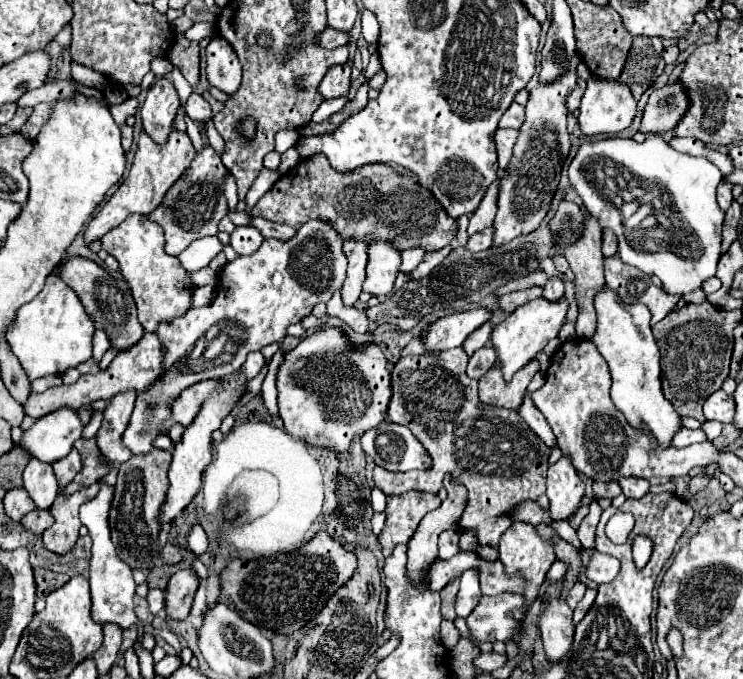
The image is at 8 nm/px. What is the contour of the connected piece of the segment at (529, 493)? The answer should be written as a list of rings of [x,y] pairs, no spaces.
[[[428,330],[414,336],[400,352],[392,368],[392,400],[388,418],[404,424],[420,438],[432,456],[430,470],[410,470],[404,474],[374,468],[374,484],[386,496],[398,496],[408,490],[438,492],[444,476],[452,476],[468,490],[466,510],[460,518],[462,530],[476,530],[482,546],[498,546],[500,534],[512,526],[510,512],[524,500],[536,500],[546,492],[546,470],[550,448],[526,426],[518,412],[498,412],[498,422],[484,416],[484,404],[478,398],[478,380],[468,378],[468,354],[462,346],[438,354],[428,354],[424,340]]]

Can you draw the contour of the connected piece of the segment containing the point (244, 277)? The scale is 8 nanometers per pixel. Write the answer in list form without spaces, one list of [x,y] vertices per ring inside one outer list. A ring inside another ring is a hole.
[[[308,220],[298,228],[298,232],[290,240],[264,240],[258,252],[250,256],[238,256],[234,262],[228,262],[224,270],[220,272],[218,282],[218,294],[212,304],[202,308],[190,308],[184,316],[172,318],[168,322],[160,322],[156,334],[162,344],[162,374],[156,382],[152,382],[142,394],[136,398],[136,406],[130,418],[130,424],[122,436],[122,444],[134,454],[148,454],[154,448],[154,440],[160,436],[160,428],[164,422],[172,416],[172,404],[174,398],[180,396],[180,392],[196,382],[208,380],[208,378],[224,378],[240,370],[244,364],[248,352],[260,350],[272,342],[280,342],[286,336],[286,326],[296,324],[300,318],[308,316],[312,308],[320,302],[328,302],[334,292],[340,292],[344,278],[346,278],[346,266],[348,258],[342,252],[342,236],[336,232],[336,228],[326,220]],[[220,338],[224,344],[220,350],[212,348],[212,340]]]

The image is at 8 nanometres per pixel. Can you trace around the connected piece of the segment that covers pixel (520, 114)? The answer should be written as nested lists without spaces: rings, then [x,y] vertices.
[[[514,102],[504,112],[504,116],[500,118],[500,128],[520,128],[522,122],[524,122],[524,106],[520,106],[520,104]]]

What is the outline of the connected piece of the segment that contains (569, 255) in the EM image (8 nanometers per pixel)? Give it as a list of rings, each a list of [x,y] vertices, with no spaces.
[[[588,216],[586,218],[586,230],[582,234],[582,238],[574,244],[568,246],[564,250],[566,260],[570,262],[570,270],[576,274],[576,304],[580,308],[580,316],[576,322],[576,336],[590,340],[596,334],[596,310],[594,310],[594,296],[606,286],[604,280],[604,256],[602,256],[602,228],[598,226],[598,222]]]

